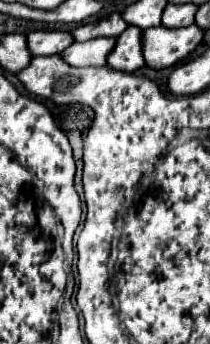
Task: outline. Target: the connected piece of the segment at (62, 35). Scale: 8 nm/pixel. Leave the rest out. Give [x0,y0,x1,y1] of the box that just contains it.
[27,30,73,56]

